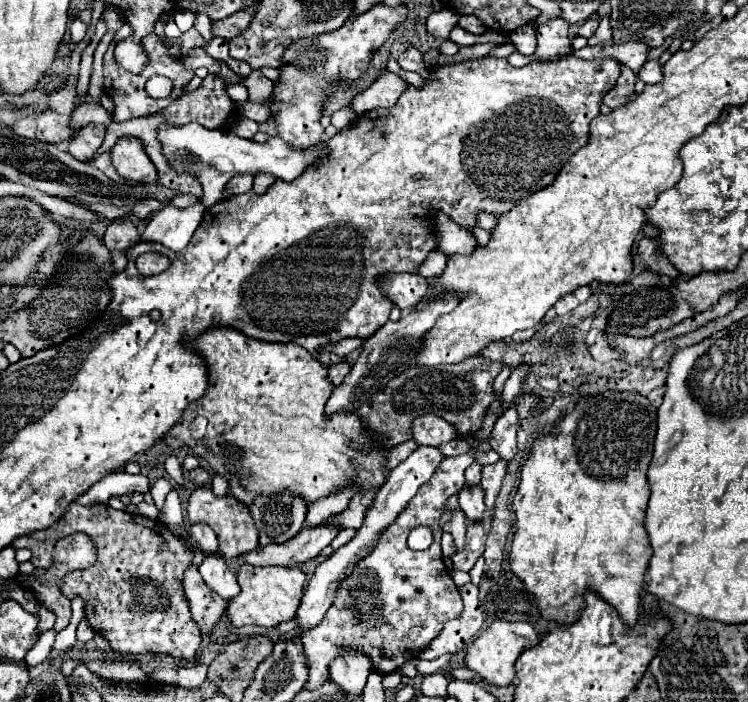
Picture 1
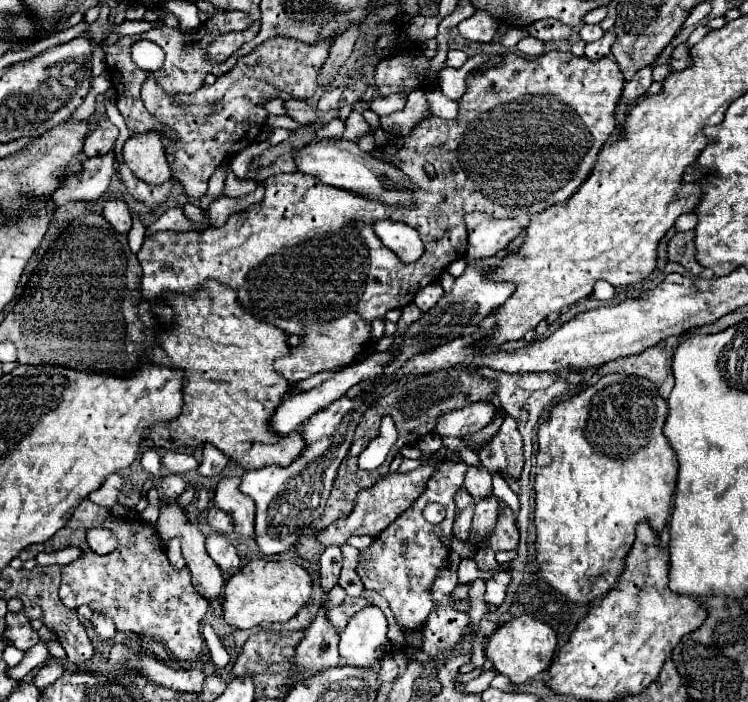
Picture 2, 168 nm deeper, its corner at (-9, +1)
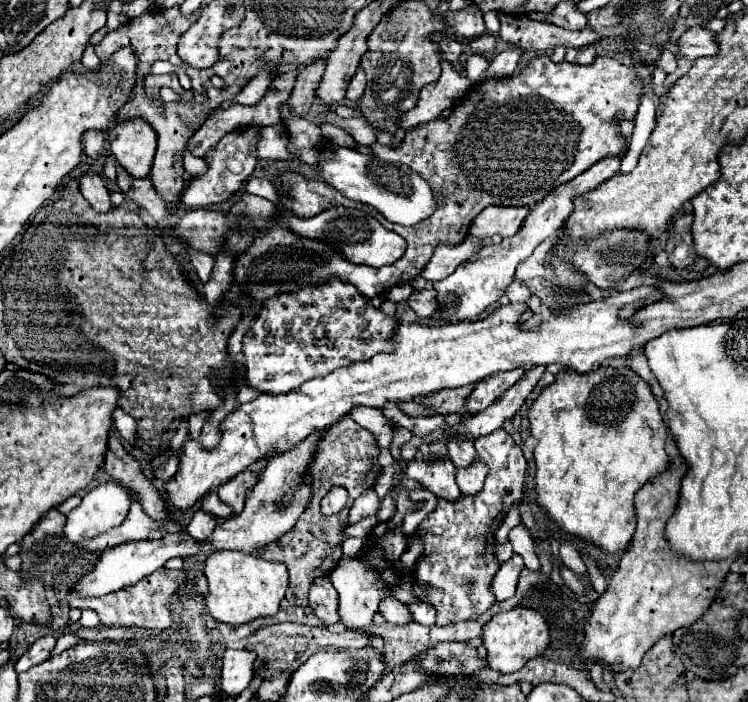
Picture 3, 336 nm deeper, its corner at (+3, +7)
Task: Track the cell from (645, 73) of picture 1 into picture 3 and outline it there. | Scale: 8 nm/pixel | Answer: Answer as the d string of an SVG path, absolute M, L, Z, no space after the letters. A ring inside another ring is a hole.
M692 27L690 31L686 31L680 41L678 41L678 49L680 55L694 61L698 57L712 57L718 53L718 43L716 43L716 33L704 29L704 27Z

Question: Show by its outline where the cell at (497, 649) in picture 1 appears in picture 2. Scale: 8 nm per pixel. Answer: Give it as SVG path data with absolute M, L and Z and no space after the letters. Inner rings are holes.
M530 615L516 617L508 623L502 623L488 639L486 645L486 659L492 661L494 669L506 675L512 683L526 683L534 679L538 673L546 671L552 655L556 651L556 633L542 621L536 621Z

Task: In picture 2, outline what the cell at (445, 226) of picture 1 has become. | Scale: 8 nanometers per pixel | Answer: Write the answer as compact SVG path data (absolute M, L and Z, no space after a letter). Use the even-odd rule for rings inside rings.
M468 213L464 221L468 227L468 251L464 255L466 263L494 257L522 231L514 219L492 219L484 213Z

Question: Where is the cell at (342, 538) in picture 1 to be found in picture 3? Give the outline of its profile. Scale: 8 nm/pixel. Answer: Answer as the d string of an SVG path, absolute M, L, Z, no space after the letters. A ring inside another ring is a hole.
M348 537L342 545L346 557L356 557L356 553L362 553L362 549L364 549L364 539L356 539L356 537Z

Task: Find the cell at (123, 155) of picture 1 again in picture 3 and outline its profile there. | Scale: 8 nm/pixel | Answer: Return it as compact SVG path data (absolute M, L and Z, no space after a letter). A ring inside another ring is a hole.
M140 117L120 121L108 131L110 151L116 161L132 175L146 177L156 153L156 131Z

